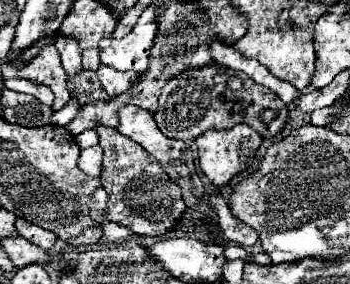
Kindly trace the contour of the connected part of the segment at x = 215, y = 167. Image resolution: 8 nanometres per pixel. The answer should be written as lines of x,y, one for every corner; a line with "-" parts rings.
236,125
234,129
228,129
228,131
208,131
196,139
200,169
210,179
212,185
226,187
232,181
232,177
236,177
238,173
242,173
252,165
256,157
256,149
260,145
262,145
262,137
248,125

